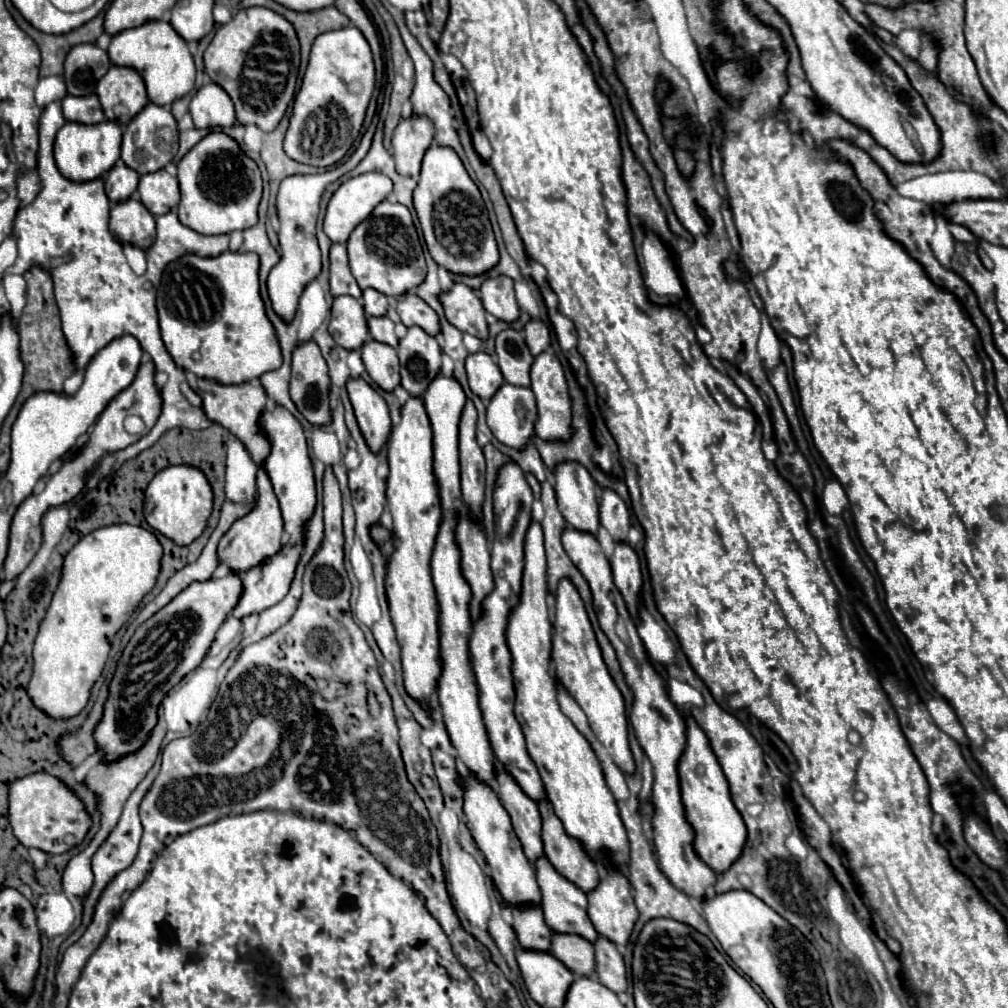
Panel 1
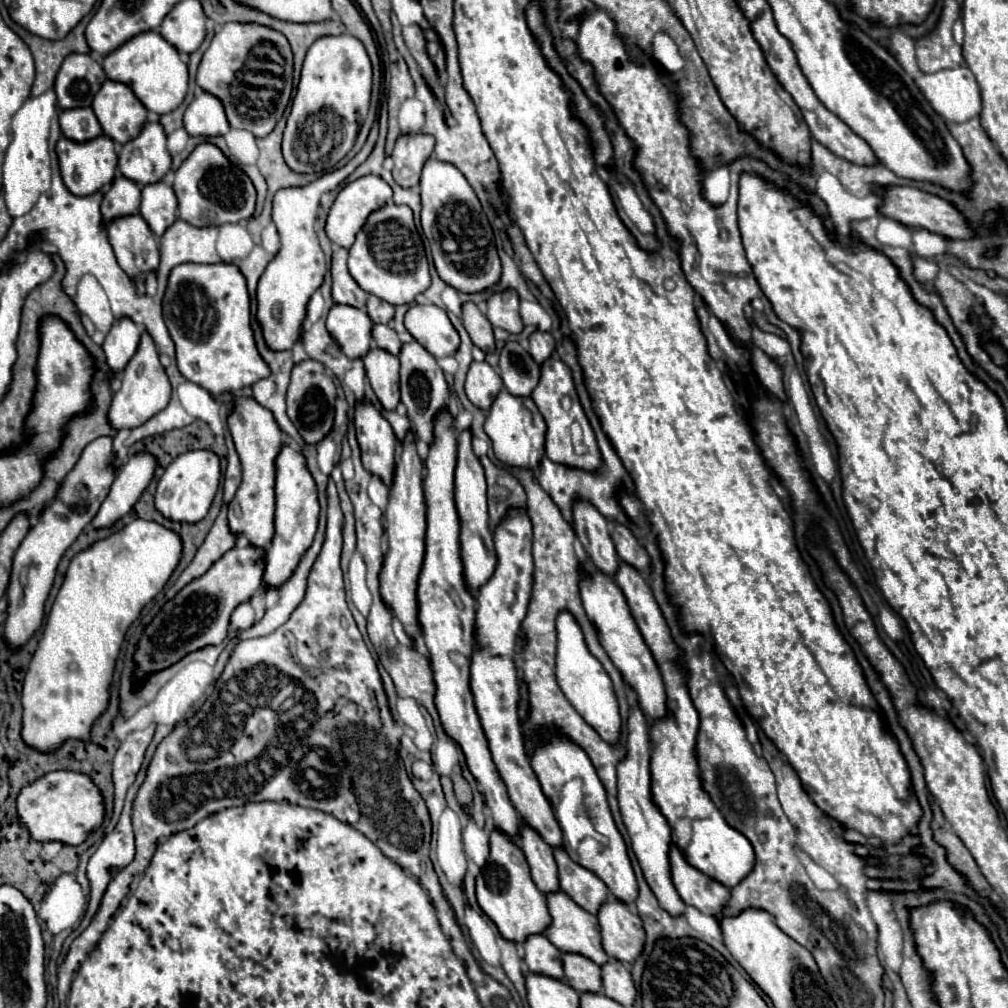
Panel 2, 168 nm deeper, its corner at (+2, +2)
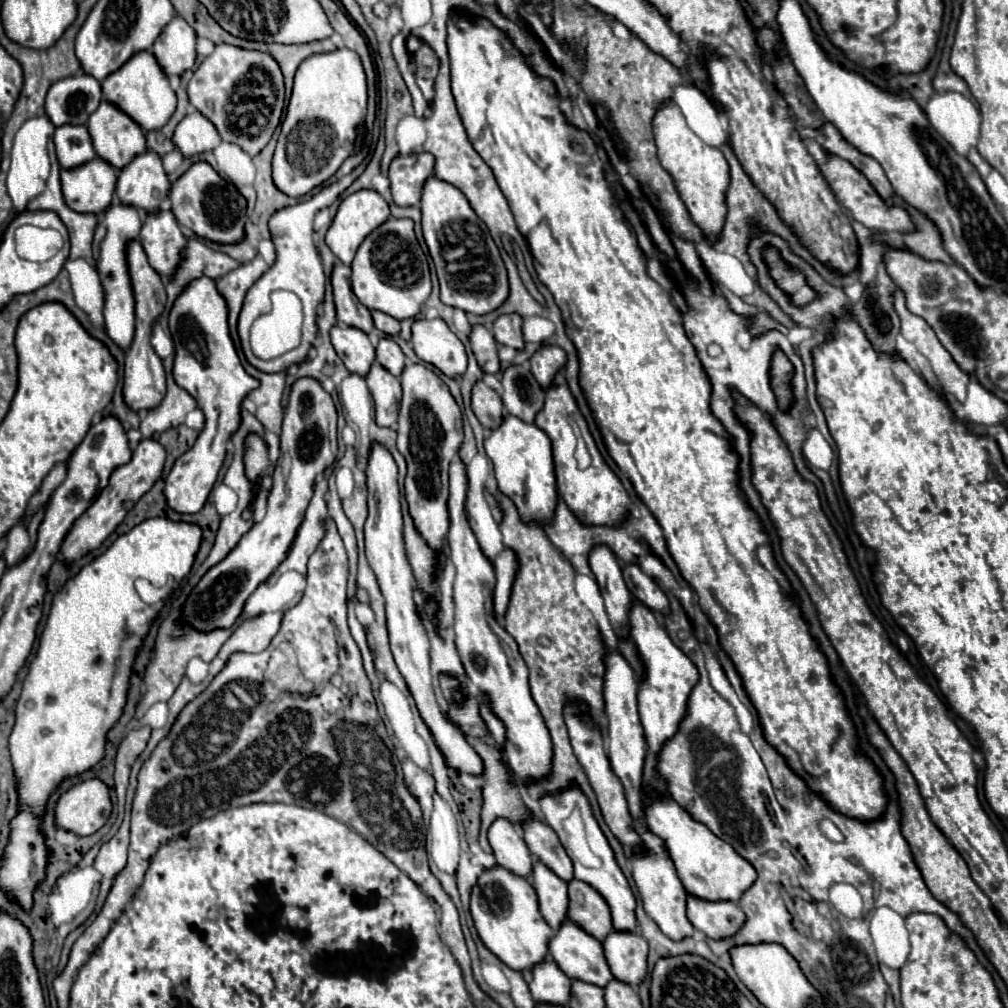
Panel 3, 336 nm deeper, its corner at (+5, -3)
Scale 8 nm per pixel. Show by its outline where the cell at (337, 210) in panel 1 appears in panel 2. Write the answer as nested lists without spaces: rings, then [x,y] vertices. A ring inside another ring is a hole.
[[[363,176],[351,184],[347,184],[339,196],[335,198],[331,210],[329,210],[329,216],[327,216],[327,226],[325,226],[325,232],[329,236],[329,240],[341,248],[351,248],[351,244],[355,242],[355,236],[357,232],[361,230],[361,226],[367,222],[367,216],[379,208],[383,208],[389,200],[391,200],[391,188],[389,184],[379,178],[379,176]]]

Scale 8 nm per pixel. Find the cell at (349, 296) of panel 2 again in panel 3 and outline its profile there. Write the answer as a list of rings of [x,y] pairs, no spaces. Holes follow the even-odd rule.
[[[336,263],[332,271],[332,287],[334,287],[334,303],[336,303],[336,317],[340,325],[358,327],[366,333],[374,329],[370,311],[356,299],[350,287],[350,267],[344,263]]]

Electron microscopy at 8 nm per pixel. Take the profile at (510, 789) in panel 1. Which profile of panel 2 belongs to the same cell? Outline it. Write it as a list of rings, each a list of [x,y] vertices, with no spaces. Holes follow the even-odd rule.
[[[529,826],[521,830],[521,850],[529,862],[531,878],[541,894],[559,892],[559,874],[553,858],[553,848]]]

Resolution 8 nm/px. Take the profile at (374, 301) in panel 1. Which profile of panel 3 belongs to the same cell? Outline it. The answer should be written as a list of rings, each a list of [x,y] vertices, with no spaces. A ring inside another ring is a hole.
[[[372,311],[372,319],[374,319],[374,325],[376,325],[378,331],[382,331],[382,333],[386,333],[390,337],[398,335],[400,323],[394,317],[390,317],[390,315],[382,313],[382,311]]]

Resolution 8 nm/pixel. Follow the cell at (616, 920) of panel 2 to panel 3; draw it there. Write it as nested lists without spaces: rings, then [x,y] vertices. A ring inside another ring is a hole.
[[[612,931],[604,939],[604,955],[608,967],[616,979],[638,985],[646,977],[648,943],[642,935],[630,931]]]

